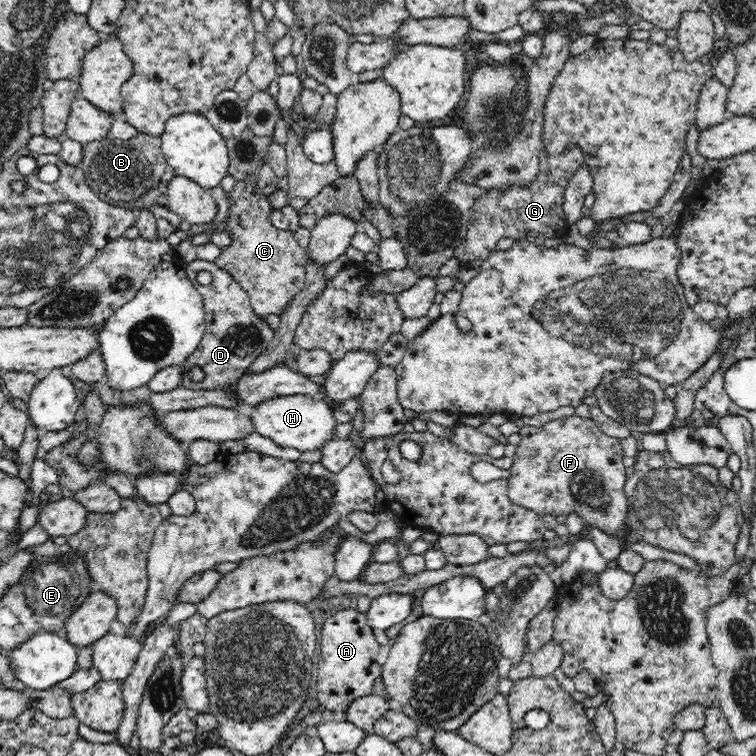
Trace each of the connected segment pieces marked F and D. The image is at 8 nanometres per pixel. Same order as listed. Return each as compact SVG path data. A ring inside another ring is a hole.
M578 415L552 420L542 427L526 425L520 428L519 433L522 440L513 456L508 478L508 496L513 503L543 517L547 514L568 517L569 514L576 513L584 520L585 525L619 540L626 539L635 532L631 524L632 511L624 492L629 471L624 467L624 450L618 437L604 433L592 419L584 419Z
M200 259L186 264L185 271L194 288L202 295L207 328L196 352L193 352L192 356L182 364L184 367L182 385L191 389L225 388L226 385L240 380L240 377L248 372L249 365L269 347L274 331L266 320L256 315L249 297L241 291L236 279L228 271L220 268L216 263ZM200 270L208 270L212 273L213 280L210 284L198 283L196 276ZM192 368L200 368L204 372L202 380L196 381L187 376Z

